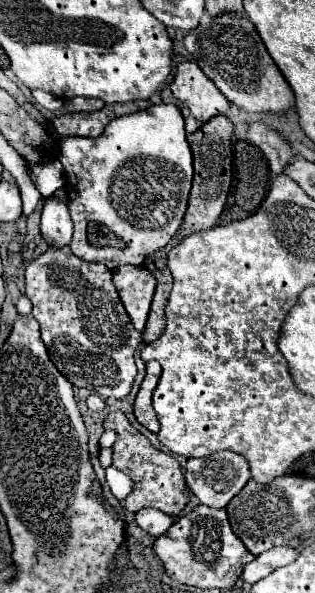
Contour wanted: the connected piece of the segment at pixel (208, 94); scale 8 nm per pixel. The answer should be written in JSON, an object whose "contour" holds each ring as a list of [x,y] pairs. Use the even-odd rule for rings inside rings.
{"contour":[[[184,61],[176,67],[176,77],[174,81],[162,89],[162,101],[164,103],[172,103],[180,109],[184,121],[186,121],[186,133],[194,133],[196,129],[200,129],[206,121],[210,121],[216,115],[222,115],[230,109],[230,101],[220,93],[220,89],[206,79],[206,75],[202,73],[202,69],[194,63],[194,61]]]}

